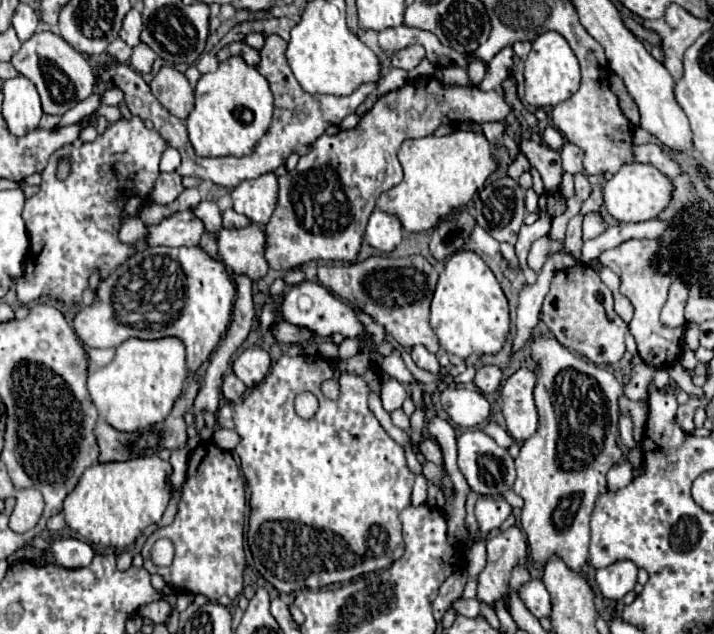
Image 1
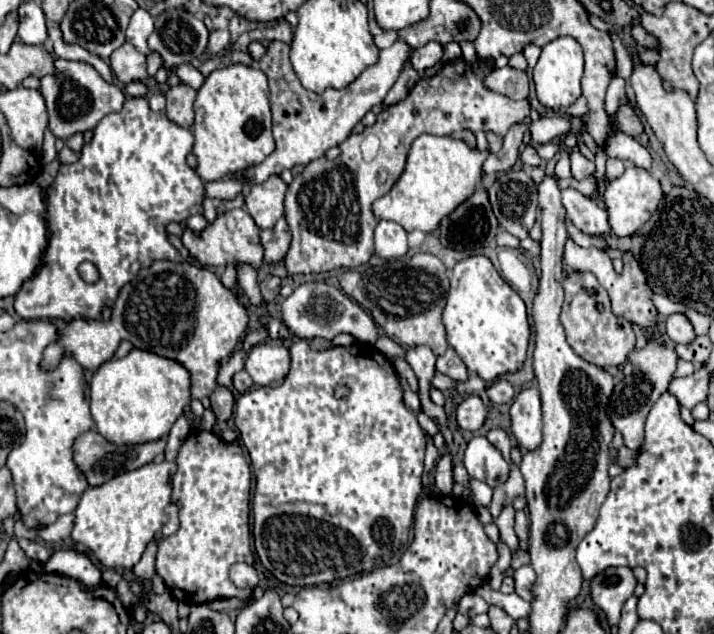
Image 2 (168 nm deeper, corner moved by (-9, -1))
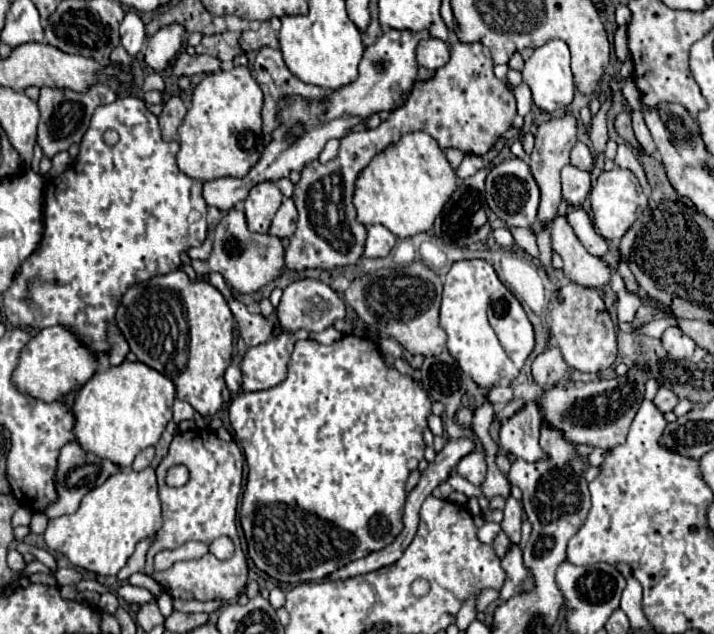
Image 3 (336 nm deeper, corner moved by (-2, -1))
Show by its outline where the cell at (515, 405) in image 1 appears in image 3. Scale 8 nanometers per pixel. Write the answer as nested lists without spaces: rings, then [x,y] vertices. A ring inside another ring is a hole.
[[[531,403],[501,425],[499,447],[527,463],[545,459],[545,451],[541,451],[539,445],[539,431],[541,431],[539,427],[541,427],[541,417],[537,405]]]

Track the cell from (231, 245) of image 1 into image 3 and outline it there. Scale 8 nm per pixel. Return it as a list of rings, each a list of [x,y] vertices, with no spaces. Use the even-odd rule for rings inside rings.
[[[289,197],[289,199],[283,199],[283,205],[275,213],[269,233],[281,239],[287,239],[295,233],[295,225],[297,225],[297,209],[293,203],[293,197]]]

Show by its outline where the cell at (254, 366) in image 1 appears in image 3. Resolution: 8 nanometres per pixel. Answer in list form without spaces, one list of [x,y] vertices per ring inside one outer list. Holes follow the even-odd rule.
[[[283,331],[281,335],[251,347],[241,363],[242,390],[263,391],[279,385],[287,375],[293,347],[299,340],[309,339],[307,331]]]

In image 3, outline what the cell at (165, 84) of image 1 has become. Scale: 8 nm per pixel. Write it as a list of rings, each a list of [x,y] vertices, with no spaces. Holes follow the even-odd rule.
[[[171,97],[165,103],[163,113],[159,115],[159,125],[161,125],[165,141],[177,141],[177,129],[181,125],[185,113],[187,113],[187,109],[179,97]]]

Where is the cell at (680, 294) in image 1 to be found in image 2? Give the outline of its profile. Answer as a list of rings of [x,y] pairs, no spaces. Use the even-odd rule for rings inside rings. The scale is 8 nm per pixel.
[[[672,313],[666,319],[666,333],[674,343],[690,343],[696,337],[692,323],[684,313]]]

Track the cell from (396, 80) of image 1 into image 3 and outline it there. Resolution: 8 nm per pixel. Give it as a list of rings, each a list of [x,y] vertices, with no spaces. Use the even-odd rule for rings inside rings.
[[[387,29],[375,45],[365,49],[365,55],[359,65],[359,77],[345,87],[335,91],[327,91],[325,99],[307,101],[297,95],[287,95],[279,99],[279,113],[277,113],[277,129],[271,135],[271,141],[263,149],[259,163],[245,175],[243,179],[213,179],[205,181],[201,195],[207,205],[217,207],[219,211],[229,211],[237,201],[243,201],[251,187],[263,181],[279,181],[289,177],[291,171],[303,171],[307,163],[319,157],[325,143],[329,139],[343,139],[349,135],[351,127],[365,123],[373,113],[381,111],[395,111],[405,103],[409,97],[417,71],[413,71],[413,57],[415,57],[415,33],[413,31],[397,31]]]

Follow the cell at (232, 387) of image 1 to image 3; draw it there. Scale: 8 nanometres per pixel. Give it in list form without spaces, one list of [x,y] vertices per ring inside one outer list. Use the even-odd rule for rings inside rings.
[[[235,365],[227,367],[227,371],[225,371],[225,383],[227,383],[227,389],[233,395],[237,395],[241,391],[241,371],[239,371],[239,367],[235,367]]]

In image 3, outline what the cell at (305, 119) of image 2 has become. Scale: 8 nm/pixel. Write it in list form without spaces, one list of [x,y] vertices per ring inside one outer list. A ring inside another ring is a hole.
[[[263,47],[253,63],[253,73],[265,95],[265,103],[263,103],[265,145],[269,143],[271,133],[277,127],[277,97],[301,95],[309,101],[315,101],[315,99],[323,99],[323,95],[325,95],[325,91],[321,87],[307,85],[301,79],[297,79],[285,65],[279,49]]]

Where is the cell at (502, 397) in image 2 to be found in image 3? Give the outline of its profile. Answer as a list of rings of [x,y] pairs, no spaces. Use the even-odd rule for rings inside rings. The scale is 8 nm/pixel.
[[[497,385],[497,387],[493,387],[489,391],[487,397],[489,397],[489,401],[493,405],[505,405],[505,403],[509,403],[513,399],[513,389],[507,387],[507,385]]]

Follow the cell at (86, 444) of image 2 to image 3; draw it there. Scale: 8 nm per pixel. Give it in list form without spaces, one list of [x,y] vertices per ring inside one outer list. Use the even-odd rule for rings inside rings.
[[[77,441],[63,445],[63,447],[61,447],[61,453],[59,453],[59,461],[57,461],[57,473],[55,473],[57,499],[55,499],[53,503],[49,503],[49,507],[45,507],[43,515],[49,517],[49,519],[53,519],[53,517],[61,517],[61,515],[67,515],[67,513],[77,511],[81,499],[83,499],[93,487],[99,487],[101,483],[105,483],[105,479],[111,477],[111,475],[117,473],[117,471],[119,471],[117,465],[113,465],[113,463],[107,461],[107,459],[99,459],[99,457],[83,451]]]

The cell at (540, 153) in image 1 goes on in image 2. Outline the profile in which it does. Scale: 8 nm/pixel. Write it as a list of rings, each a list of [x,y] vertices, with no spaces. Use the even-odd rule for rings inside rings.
[[[572,187],[562,189],[562,203],[564,203],[566,215],[582,233],[592,235],[592,237],[610,233],[608,213],[600,209],[594,201],[590,201],[586,195],[582,195],[580,191]]]

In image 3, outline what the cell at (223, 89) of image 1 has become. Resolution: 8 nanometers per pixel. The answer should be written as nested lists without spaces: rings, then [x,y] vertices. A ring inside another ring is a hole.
[[[233,67],[231,71],[205,75],[205,79],[195,87],[191,109],[187,111],[185,121],[179,127],[181,149],[177,153],[177,165],[181,167],[181,171],[199,181],[211,181],[219,177],[237,177],[237,179],[245,177],[249,169],[257,163],[259,149],[263,143],[261,107],[263,107],[263,93],[247,67]]]

